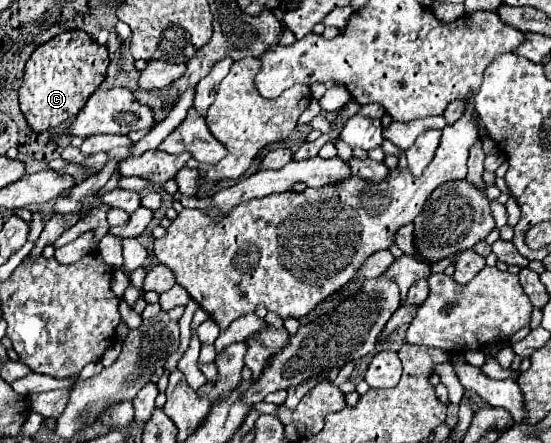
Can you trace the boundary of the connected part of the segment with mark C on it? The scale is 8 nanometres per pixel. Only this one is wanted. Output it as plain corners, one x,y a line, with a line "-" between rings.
82,30
64,32
36,48
26,62
24,82
20,88
20,110
30,128
40,134
76,118
90,94
94,94
104,82
108,64
108,48
92,42
92,38

